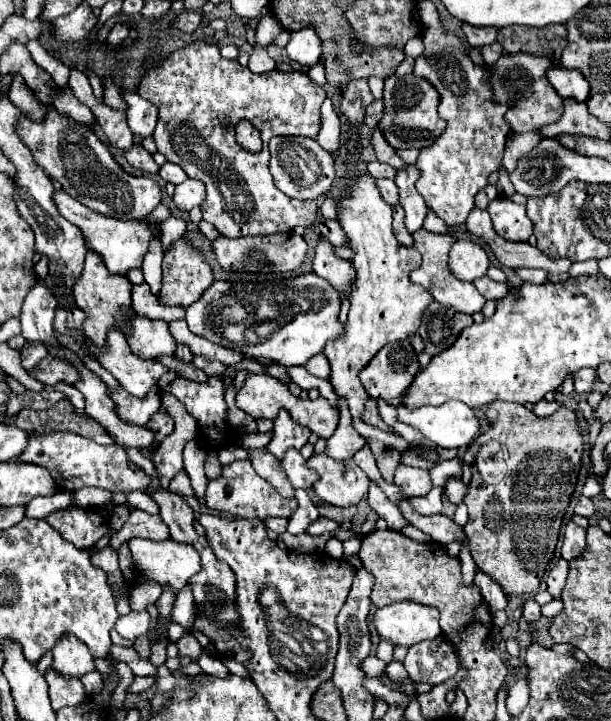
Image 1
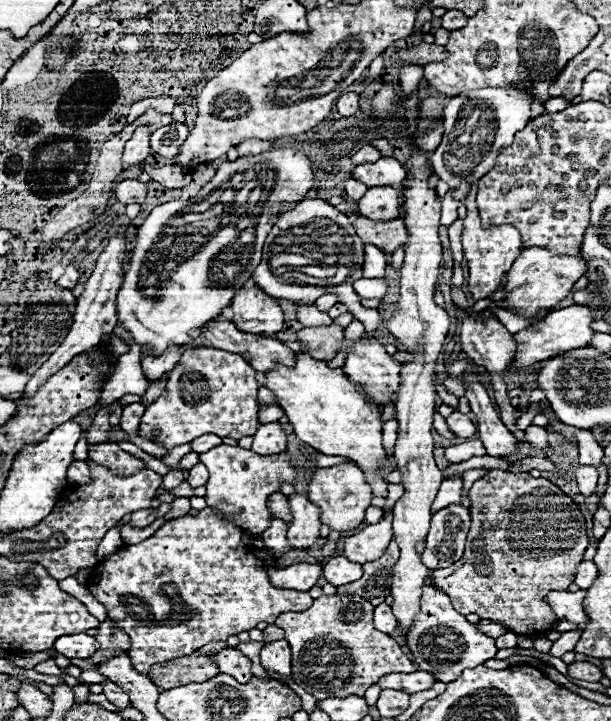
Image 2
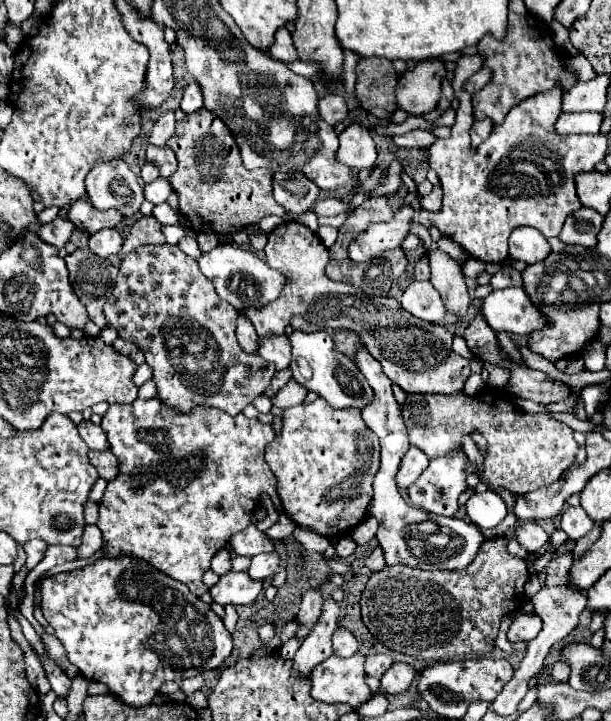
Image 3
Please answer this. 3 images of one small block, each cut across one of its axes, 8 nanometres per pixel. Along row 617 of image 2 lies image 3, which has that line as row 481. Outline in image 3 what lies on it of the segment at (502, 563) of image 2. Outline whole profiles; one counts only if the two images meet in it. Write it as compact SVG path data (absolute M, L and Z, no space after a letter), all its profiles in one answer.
M486 388L474 396L464 390L456 394L408 394L402 416L410 444L420 448L428 458L446 456L446 452L464 452L462 440L466 436L480 434L486 438L488 446L482 452L482 470L468 460L466 476L476 474L488 490L506 488L514 496L556 482L572 466L580 450L570 426L554 420L550 414L528 414L520 410L502 388Z

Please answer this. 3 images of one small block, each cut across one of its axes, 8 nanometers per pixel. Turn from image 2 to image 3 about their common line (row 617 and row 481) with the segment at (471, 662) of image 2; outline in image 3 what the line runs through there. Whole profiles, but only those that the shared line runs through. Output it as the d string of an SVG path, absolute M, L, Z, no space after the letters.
M450 454L430 460L426 472L408 488L414 506L440 514L454 516L458 512L458 496L466 490L466 456Z

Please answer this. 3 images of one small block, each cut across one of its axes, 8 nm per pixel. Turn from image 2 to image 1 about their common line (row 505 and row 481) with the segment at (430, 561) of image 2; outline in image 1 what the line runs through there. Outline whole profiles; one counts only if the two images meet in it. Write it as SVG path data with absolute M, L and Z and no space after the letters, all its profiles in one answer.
M450 480L448 486L446 486L446 496L448 496L448 500L452 500L454 504L462 502L464 496L466 496L466 486L464 486L464 482L462 482L462 480Z

